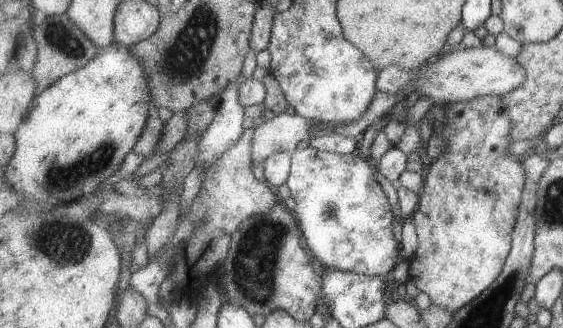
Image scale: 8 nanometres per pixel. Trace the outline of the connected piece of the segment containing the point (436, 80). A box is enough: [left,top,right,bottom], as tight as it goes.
[378,47,526,109]

